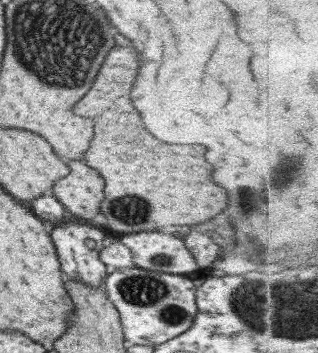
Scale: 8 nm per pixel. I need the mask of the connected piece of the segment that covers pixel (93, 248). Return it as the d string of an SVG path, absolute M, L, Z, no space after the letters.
M75 220L73 222L64 222L55 224L51 237L57 252L62 273L66 273L68 277L82 281L91 287L103 286L106 264L100 260L101 250L106 243L103 243L105 231L101 227L92 226L91 224Z

